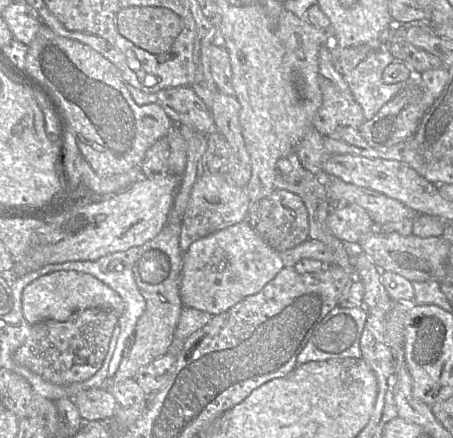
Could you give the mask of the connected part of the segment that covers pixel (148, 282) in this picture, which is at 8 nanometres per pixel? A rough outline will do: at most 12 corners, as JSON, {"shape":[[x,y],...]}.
{"shape":[[181,223],[139,247],[146,310],[111,382],[169,350],[183,308]]}

